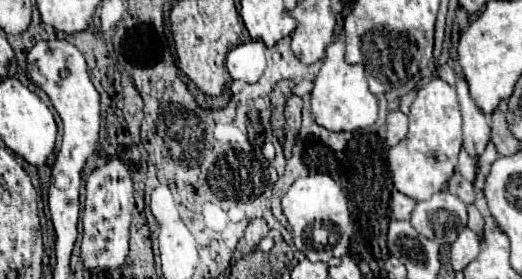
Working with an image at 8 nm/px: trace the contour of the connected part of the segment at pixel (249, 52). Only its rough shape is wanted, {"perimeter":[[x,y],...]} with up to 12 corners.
{"perimeter":[[266,44],[234,46],[226,68],[234,80],[254,84],[266,70]]}

